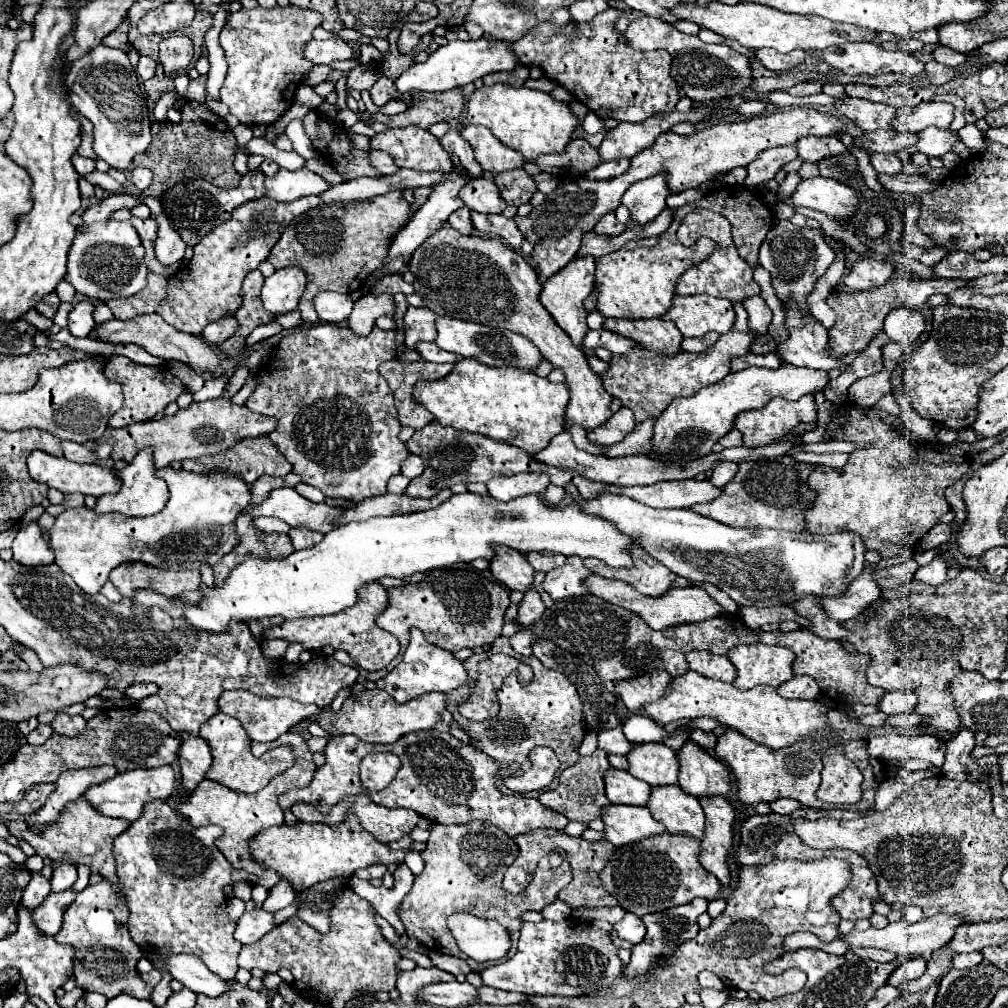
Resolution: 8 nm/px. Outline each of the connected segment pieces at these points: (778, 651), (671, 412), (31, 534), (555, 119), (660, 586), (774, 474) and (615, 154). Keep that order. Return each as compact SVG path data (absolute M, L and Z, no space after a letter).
M744 644L728 652L730 662L736 668L736 680L732 682L738 690L750 690L758 684L778 688L788 682L792 674L794 654L782 646L764 644Z
M784 364L778 370L750 366L736 374L728 374L722 382L698 390L690 398L672 400L672 404L662 412L662 416L654 426L656 454L650 454L650 458L662 462L680 462L680 464L692 462L712 452L712 446L732 430L734 420L740 412L764 408L776 396L786 400L798 400L804 394L824 392L828 388L828 382L830 378L826 370L796 368L792 364Z
M36 520L20 528L18 536L14 538L12 552L14 560L24 566L44 566L54 562L50 540L46 538L46 532L40 530Z
M494 84L476 90L468 100L470 124L486 126L502 144L524 154L526 160L536 160L542 154L564 152L572 140L572 132L580 124L570 104L554 100L550 94L530 88L514 88L508 84Z
M640 547L631 548L630 556L634 560L634 568L610 568L602 560L592 560L592 558L586 558L584 566L592 574L628 582L644 596L664 596L670 590L676 574L668 572L664 564L650 560L650 556Z
M790 456L764 458L758 462L740 462L738 466L740 470L726 484L724 492L716 500L708 504L694 504L690 510L734 528L772 528L802 532L804 510L814 498L806 484L812 466L794 462L794 458Z
M694 106L690 112L664 112L650 116L644 122L620 122L614 130L610 130L598 148L602 160L618 160L618 158L632 158L640 150L648 148L660 134L668 132L678 122L690 122L698 124L706 116L712 114L712 108L708 106Z

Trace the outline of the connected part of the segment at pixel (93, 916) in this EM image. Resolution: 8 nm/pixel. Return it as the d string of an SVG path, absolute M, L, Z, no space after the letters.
M102 880L96 886L84 888L76 896L76 900L68 906L68 910L64 912L64 924L62 924L60 932L54 936L54 940L58 944L70 944L76 950L76 954L72 958L72 962L74 962L74 976L76 976L76 986L82 988L84 992L98 992L98 994L104 994L106 998L114 998L118 994L132 994L136 998L150 998L152 986L148 986L140 978L140 972L136 970L136 964L138 964L138 960L144 954L132 942L126 922L128 922L128 906L120 908L116 904L116 894L112 894L112 884L108 884L106 880Z

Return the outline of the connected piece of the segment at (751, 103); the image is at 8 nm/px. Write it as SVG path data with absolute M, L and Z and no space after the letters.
M748 100L748 102L742 102L736 110L738 110L742 116L752 118L752 116L762 114L762 112L766 110L766 102L762 102L762 100Z

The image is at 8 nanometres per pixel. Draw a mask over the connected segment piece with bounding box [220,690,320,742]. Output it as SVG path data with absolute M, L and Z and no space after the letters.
M232 690L220 696L220 712L240 720L252 742L272 742L284 732L288 732L300 720L316 716L320 710L314 704L302 704L292 698L258 698L258 696L252 696L250 692Z

